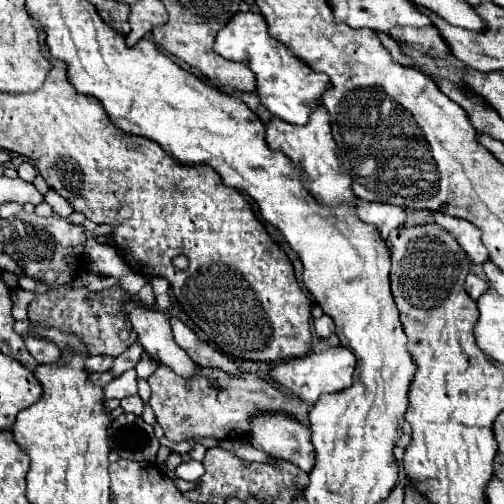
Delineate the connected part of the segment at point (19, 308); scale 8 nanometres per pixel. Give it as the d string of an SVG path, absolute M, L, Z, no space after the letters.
M14 289L10 297L12 297L12 317L14 317L14 321L28 319L28 317L26 317L26 307L28 307L28 303L32 301L34 293L22 291L22 289Z

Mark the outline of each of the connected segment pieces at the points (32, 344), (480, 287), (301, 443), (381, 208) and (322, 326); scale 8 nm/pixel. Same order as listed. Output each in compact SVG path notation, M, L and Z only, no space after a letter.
M26 337L26 345L38 363L52 363L58 359L58 347L54 343L50 343L48 339Z
M468 275L468 279L466 279L466 291L468 291L468 295L476 301L476 299L480 299L480 295L482 293L486 293L488 291L488 281L484 281L484 279L480 279L480 277L476 277L476 275Z
M272 411L272 413L260 413L256 417L252 417L252 429L250 429L250 443L252 447L276 457L276 459L284 459L288 463L294 463L296 467L300 467L302 471L310 473L314 467L314 447L310 441L310 427L306 427L304 423L300 423L298 419L294 419L292 415L288 417L282 411Z
M358 203L358 217L366 223L374 223L380 229L380 235L386 239L392 229L398 229L406 221L406 213L402 207L394 207L388 203Z
M322 315L320 319L314 321L314 331L316 331L318 337L326 339L326 337L330 337L334 333L334 321L328 315Z

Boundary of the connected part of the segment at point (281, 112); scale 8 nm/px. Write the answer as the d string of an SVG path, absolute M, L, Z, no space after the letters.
M252 11L236 13L218 31L214 51L228 61L248 63L250 71L256 77L256 93L260 97L260 103L272 115L276 115L288 123L294 123L294 125L304 125L308 121L312 107L306 103L308 101L318 103L324 89L328 89L328 77L324 77L324 73L312 71L286 45L282 45L272 35L268 35L268 25L266 25L264 17L258 13L252 13Z

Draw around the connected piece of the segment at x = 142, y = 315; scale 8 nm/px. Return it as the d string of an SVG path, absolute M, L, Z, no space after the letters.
M126 303L126 311L130 315L134 331L138 333L138 343L152 359L170 367L184 379L198 375L198 365L176 345L170 321L164 313L146 311L142 307L134 307L132 303Z

